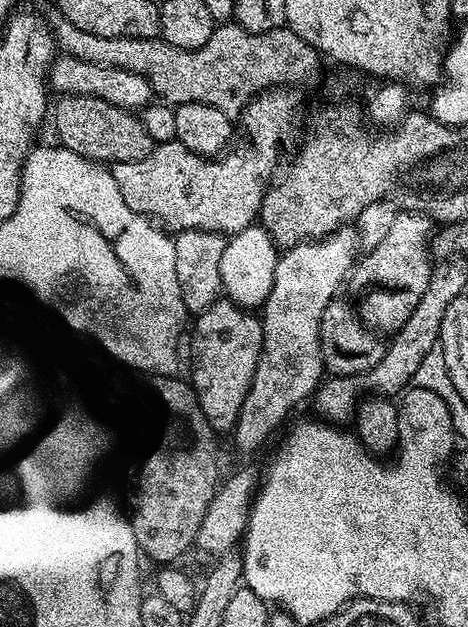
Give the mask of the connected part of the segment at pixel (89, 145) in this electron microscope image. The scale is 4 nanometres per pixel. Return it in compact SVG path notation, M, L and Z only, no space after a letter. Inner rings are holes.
M61 95L57 100L60 101L57 104L55 101L50 120L56 123L59 143L65 148L74 150L74 154L85 156L87 160L115 166L126 162L138 162L152 152L154 141L147 133L146 126L141 117L129 109L114 106L97 96Z

